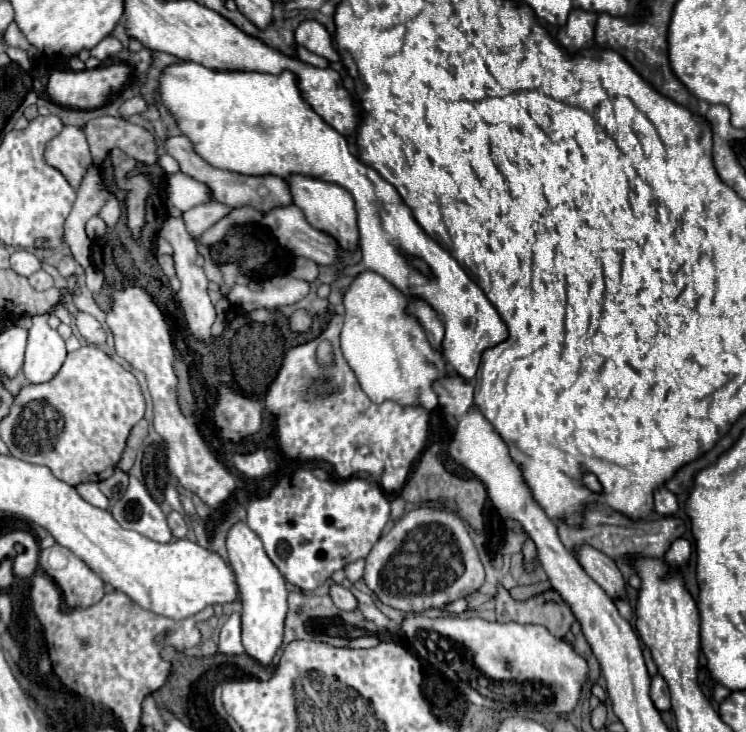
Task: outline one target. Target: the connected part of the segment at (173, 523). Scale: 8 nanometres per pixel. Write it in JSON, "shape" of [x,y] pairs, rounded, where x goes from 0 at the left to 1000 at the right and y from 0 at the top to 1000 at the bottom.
{"shape":[[[228,699],[225,702],[225,719],[228,719],[233,735],[247,735],[249,727],[252,727],[252,716],[249,716],[249,710],[241,699]]]}

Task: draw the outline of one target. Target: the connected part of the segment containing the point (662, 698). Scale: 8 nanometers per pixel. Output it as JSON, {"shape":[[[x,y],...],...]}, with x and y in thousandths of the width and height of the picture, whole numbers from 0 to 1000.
{"shape":[[[879,921],[874,926],[874,943],[871,943],[871,951],[874,951],[874,959],[882,970],[898,970],[898,943],[895,943],[895,934],[893,929]]]}

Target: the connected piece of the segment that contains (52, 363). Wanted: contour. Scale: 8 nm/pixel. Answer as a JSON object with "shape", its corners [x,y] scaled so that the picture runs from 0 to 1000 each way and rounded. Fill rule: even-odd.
{"shape":[[[46,432],[43,437],[46,443],[38,451],[32,514],[40,522],[54,525],[75,514],[88,489],[88,475],[78,454],[64,445],[62,432]]]}

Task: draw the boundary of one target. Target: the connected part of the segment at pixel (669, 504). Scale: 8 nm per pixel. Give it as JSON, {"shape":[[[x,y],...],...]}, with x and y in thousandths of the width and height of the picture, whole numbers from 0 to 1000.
{"shape":[[[887,664],[877,672],[877,694],[879,701],[886,705],[901,704],[909,698],[909,683],[898,669],[893,669]]]}

